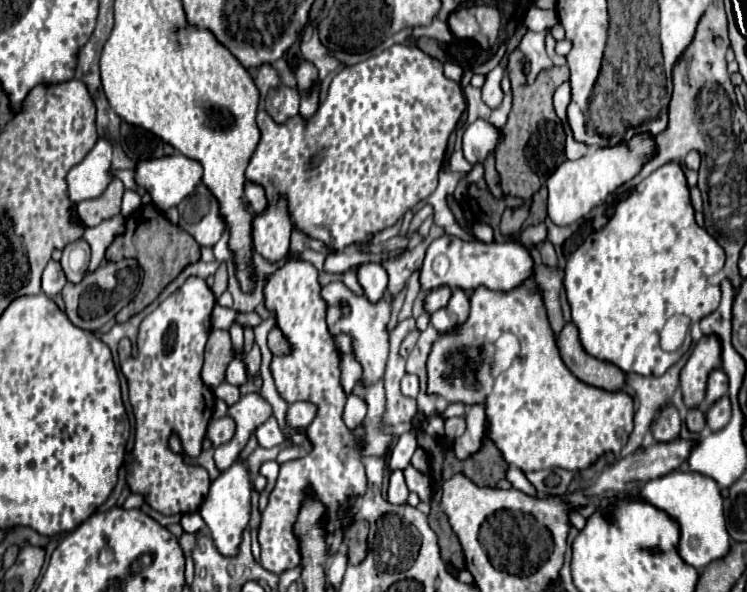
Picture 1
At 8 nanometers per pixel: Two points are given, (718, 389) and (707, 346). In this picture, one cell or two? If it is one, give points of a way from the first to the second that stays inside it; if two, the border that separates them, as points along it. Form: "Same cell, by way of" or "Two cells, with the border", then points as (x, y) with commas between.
Two cells, with the border (703, 405), (705, 394), (707, 391), (708, 377), (710, 376), (710, 373), (712, 373), (712, 371), (721, 368)

